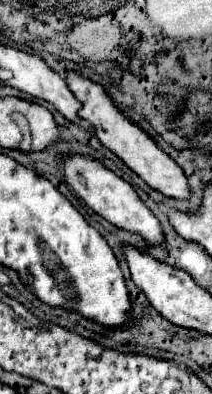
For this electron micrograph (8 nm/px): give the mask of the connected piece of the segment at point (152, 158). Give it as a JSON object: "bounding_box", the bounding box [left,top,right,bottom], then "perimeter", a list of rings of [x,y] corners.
{"bounding_box":[65,70,189,198],"perimeter":[[[67,70],[65,72],[65,82],[71,88],[71,92],[79,98],[79,102],[83,104],[83,108],[79,110],[79,116],[85,122],[91,122],[93,134],[99,138],[99,142],[109,148],[113,154],[117,154],[139,178],[143,178],[151,188],[159,190],[165,196],[173,196],[173,198],[189,198],[189,186],[187,186],[187,178],[183,174],[183,170],[169,158],[169,154],[165,154],[157,142],[145,132],[141,130],[125,112],[121,112],[113,98],[107,94],[107,90],[101,84],[95,84],[93,80],[81,76],[75,70]]]}

